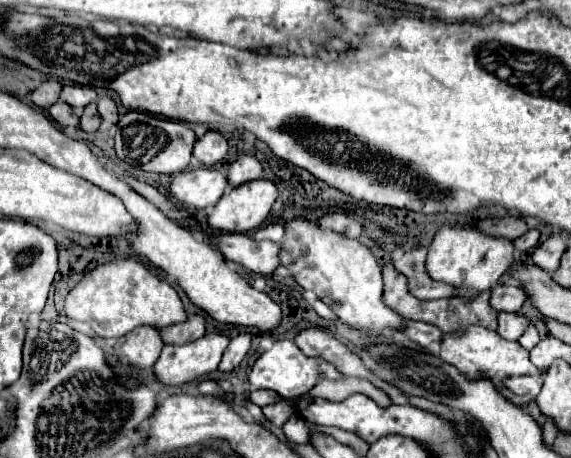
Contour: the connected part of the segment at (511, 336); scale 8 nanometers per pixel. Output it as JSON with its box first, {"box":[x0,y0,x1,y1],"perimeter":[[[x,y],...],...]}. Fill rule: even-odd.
{"box":[497,312,529,340],"perimeter":[[[499,312],[497,314],[497,334],[503,336],[505,340],[517,340],[525,328],[529,326],[529,320],[523,314],[507,314],[507,312]]]}

